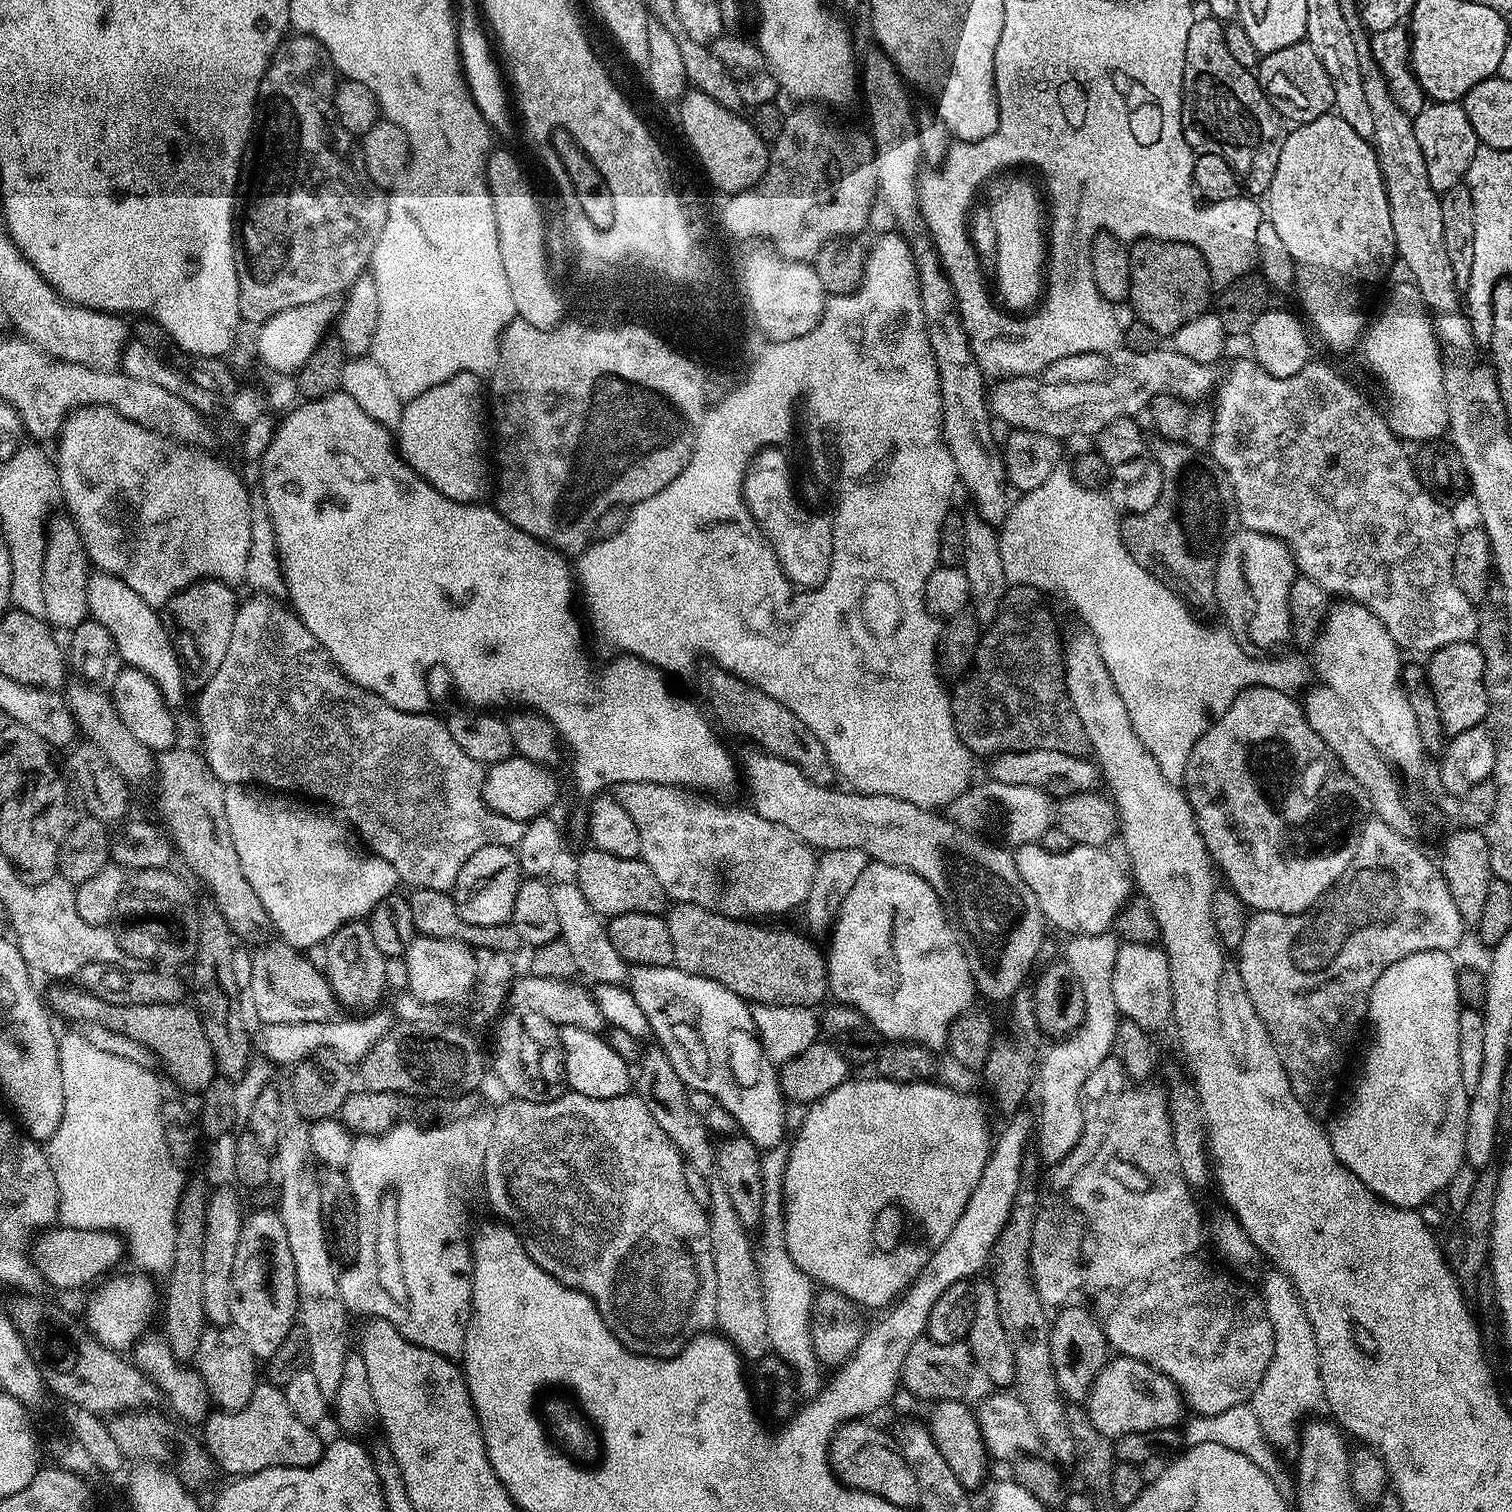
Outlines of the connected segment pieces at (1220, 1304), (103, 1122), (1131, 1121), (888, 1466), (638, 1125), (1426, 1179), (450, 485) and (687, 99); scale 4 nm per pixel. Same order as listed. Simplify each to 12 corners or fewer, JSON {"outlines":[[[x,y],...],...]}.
{"outlines":[[[1188,1258],[1102,1316],[1195,1415],[1252,1399],[1263,1299]],[[59,1041],[59,1223],[174,1258],[186,1175],[155,1071]],[[1125,1087],[1066,1189],[1087,1287],[1155,1277],[1200,1244],[1168,1097]],[[857,1418],[828,1461],[841,1484],[905,1510],[920,1487],[893,1437]],[[639,1095],[505,1099],[482,1181],[631,1352],[716,1322],[708,1214]],[[1447,952],[1368,999],[1372,1045],[1326,1128],[1416,1210],[1466,1164],[1462,1005]],[[459,372],[407,401],[400,457],[434,490],[485,499],[486,388]],[[695,90],[679,124],[716,184],[745,192],[769,145],[743,115]]]}

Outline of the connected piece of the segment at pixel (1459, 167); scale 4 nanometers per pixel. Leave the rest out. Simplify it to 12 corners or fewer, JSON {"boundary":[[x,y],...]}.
{"boundary":[[1425,103],[1414,117],[1426,174],[1442,194],[1478,147],[1463,103]]}

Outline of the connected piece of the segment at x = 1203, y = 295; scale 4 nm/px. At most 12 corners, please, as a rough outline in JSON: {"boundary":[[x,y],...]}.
{"boundary":[[1140,238],[1128,300],[1162,338],[1213,299],[1199,250]]}

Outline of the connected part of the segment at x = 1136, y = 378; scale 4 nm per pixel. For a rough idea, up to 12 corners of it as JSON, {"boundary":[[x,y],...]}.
{"boundary":[[1174,350],[1077,352],[1000,378],[988,411],[1061,442],[1155,396],[1191,401]]}

